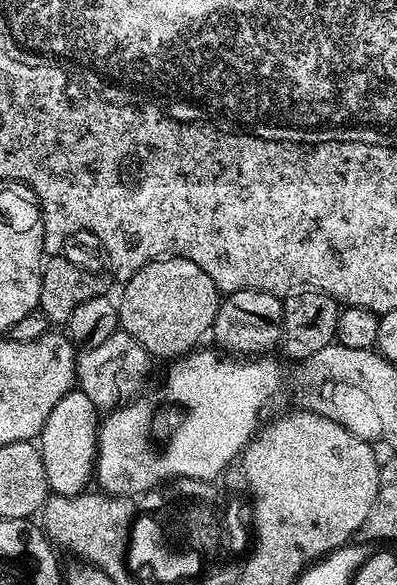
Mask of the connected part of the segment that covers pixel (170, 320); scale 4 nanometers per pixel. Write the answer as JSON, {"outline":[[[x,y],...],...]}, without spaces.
{"outline":[[[163,257],[143,262],[132,278],[125,280],[122,296],[117,296],[118,326],[126,331],[152,357],[158,355],[165,361],[173,361],[197,348],[202,334],[209,332],[214,326],[214,318],[218,312],[220,292],[212,281],[208,271],[200,269],[187,259]]]}

